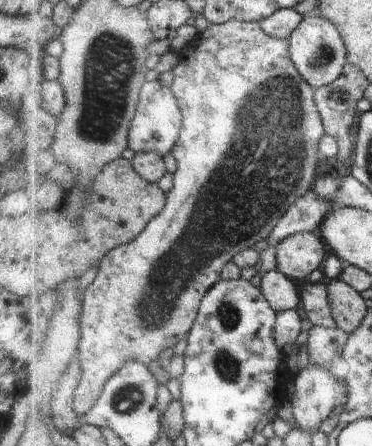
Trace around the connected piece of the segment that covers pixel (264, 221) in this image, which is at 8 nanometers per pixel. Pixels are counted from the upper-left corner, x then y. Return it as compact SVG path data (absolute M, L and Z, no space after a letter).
M230 20L223 24L210 24L204 33L197 35L181 51L180 56L181 60L173 70L174 81L170 87L179 102L180 111L182 111L182 131L180 131L180 137L171 153L176 164L175 171L172 173L173 187L167 193L167 204L160 215L156 216L134 241L111 249L108 255L102 259L97 276L90 287L87 286L84 289L82 341L79 345L80 382L75 391L64 399L63 404L63 411L70 411L74 415L83 416L90 412L102 395L107 381L127 363L140 362L145 366L152 365L154 361L158 361L158 357L164 351L176 347L184 337L186 338L186 333L189 333L195 324L204 296L223 279L221 275L226 264L230 263L236 257L236 253L240 253L242 249L252 248L262 239L266 240L276 225L279 225L279 222L286 216L286 213L304 195L308 195L313 190L315 181L318 179L316 176L318 151L320 151L320 141L324 139L327 130L315 103L315 90L303 80L299 70L292 62L288 39L272 38L267 35L257 20L251 22Z

